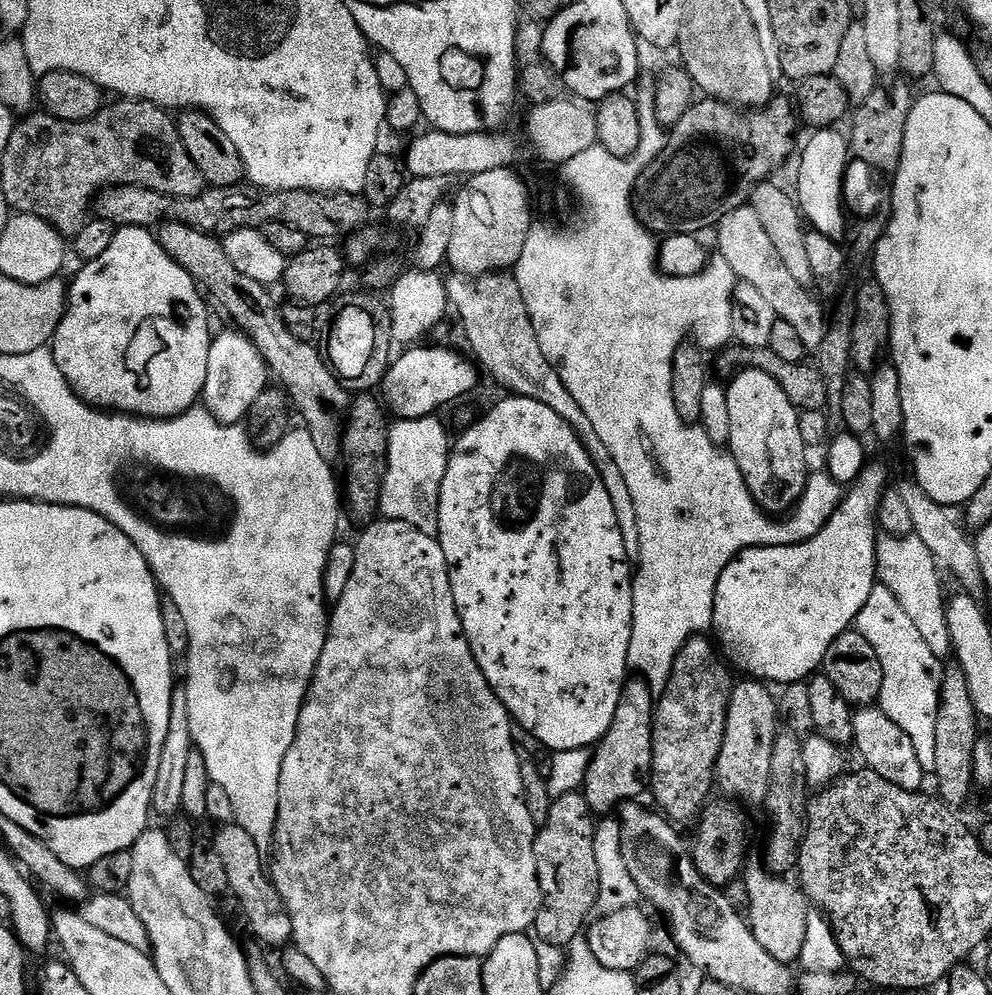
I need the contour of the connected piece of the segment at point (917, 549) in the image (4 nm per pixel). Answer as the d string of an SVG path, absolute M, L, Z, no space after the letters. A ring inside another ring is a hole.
M881 535L876 542L876 563L878 565L879 583L885 584L902 602L902 610L910 614L910 622L922 634L926 646L930 646L934 654L944 658L952 648L952 639L948 633L948 618L946 615L946 596L940 593L941 569L936 559L926 550L925 544L916 535L885 536Z

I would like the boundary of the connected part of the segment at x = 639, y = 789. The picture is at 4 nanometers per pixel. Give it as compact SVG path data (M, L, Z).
M628 678L624 681L624 689L618 698L618 710L614 710L614 722L610 722L610 730L601 738L600 743L595 745L591 753L589 768L586 770L582 794L590 806L593 814L608 814L621 806L636 802L641 799L640 795L647 793L652 779L652 723L656 717L657 701L654 699L652 687L645 680L639 678Z

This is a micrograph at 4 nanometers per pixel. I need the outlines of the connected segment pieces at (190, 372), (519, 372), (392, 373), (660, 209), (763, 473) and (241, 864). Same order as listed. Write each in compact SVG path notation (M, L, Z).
M117 227L116 237L110 246L106 246L106 254L102 254L96 260L87 261L84 269L70 280L68 290L67 307L64 309L64 317L58 326L56 335L52 337L51 349L54 362L58 362L58 370L66 378L66 382L76 395L93 408L101 410L115 410L120 414L139 416L150 420L169 420L172 416L180 416L184 412L197 407L198 401L203 397L206 386L206 366L210 362L210 346L214 339L214 331L208 325L208 308L204 305L205 297L198 287L196 280L178 262L166 254L166 250L160 248L159 243L152 240L151 235L146 234L143 228L122 228Z
M503 271L490 272L487 276L449 275L446 280L449 305L464 323L464 332L472 347L471 355L478 361L479 367L483 371L485 368L502 387L508 388L504 390L511 395L534 398L534 402L550 406L550 410L554 410L554 414L558 414L558 418L565 420L574 434L578 434L586 454L590 454L598 470L598 478L602 478L602 486L606 486L606 494L610 494L610 503L614 505L618 530L622 530L622 546L626 546L628 559L632 562L639 561L638 514L634 510L634 498L626 487L626 478L622 470L618 470L614 454L610 454L610 450L606 450L606 445L602 443L602 438L598 438L594 422L590 422L590 418L582 414L582 406L578 406L570 390L562 386L558 370L550 366L546 354L542 354L540 335L536 332L536 322L530 311L525 289L517 277L516 280L512 274L505 274Z
M409 347L401 351L404 353L401 356L399 353L388 365L382 393L384 392L383 399L396 420L426 418L439 413L439 408L444 408L447 404L452 404L455 400L470 395L476 388L478 368L467 355L466 357L459 356L452 348L424 347Z
M711 98L701 99L701 104L700 101L693 103L684 115L686 122L675 125L676 140L669 139L665 143L662 154L646 166L632 191L632 212L642 227L660 238L691 236L701 234L707 228L715 229L726 214L745 207L751 201L754 189L775 177L772 175L787 162L796 144L798 108L788 100L774 98L764 107L753 110L733 108L731 104Z
M742 368L731 377L732 384L727 385L730 402L730 438L726 448L734 458L738 470L744 475L746 486L754 502L765 514L788 514L795 509L796 503L804 497L804 488L808 485L810 467L808 468L809 449L802 442L802 430L798 430L800 412L786 398L786 390L770 378L760 368Z
M220 826L215 831L214 847L226 869L228 892L236 895L236 900L240 903L245 918L248 919L249 930L257 936L253 937L269 949L270 947L283 949L292 940L290 914L275 884L272 883L265 857L258 850L258 842L254 842L254 838L250 838L250 834L246 834L246 830L242 830L239 826Z

